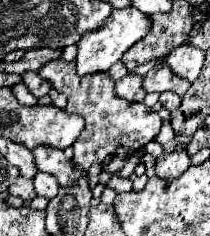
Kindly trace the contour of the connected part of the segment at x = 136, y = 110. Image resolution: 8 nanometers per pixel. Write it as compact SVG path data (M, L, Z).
M53 60L41 68L41 78L47 80L57 92L67 96L67 114L79 114L85 118L85 130L73 144L73 162L81 172L89 172L89 168L97 162L103 164L107 156L131 156L137 150L145 148L161 128L161 118L157 112L149 112L141 102L127 102L115 96L115 82L107 74L91 74L81 78L75 70L75 62Z

